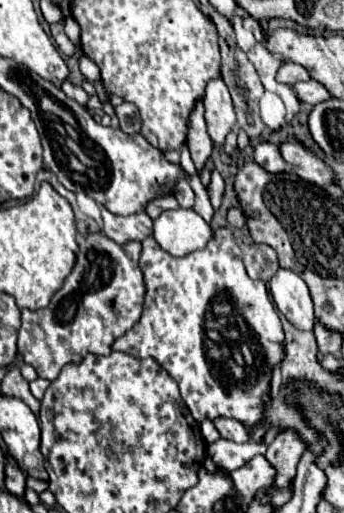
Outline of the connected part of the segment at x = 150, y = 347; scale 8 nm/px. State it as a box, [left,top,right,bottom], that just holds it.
[113,227,285,427]

